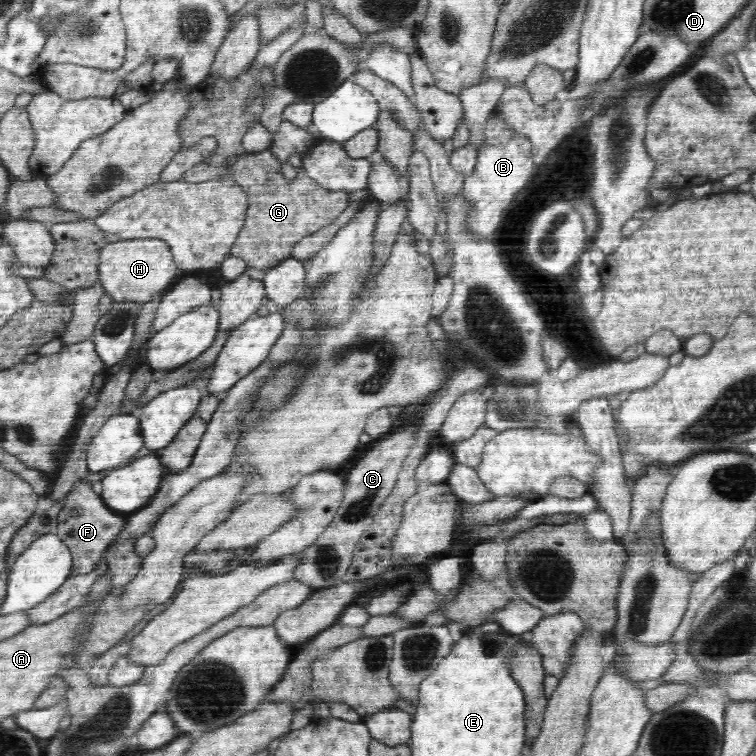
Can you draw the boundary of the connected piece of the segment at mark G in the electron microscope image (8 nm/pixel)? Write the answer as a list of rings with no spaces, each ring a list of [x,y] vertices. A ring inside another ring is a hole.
[[[265,148],[262,151],[240,155],[235,162],[225,166],[198,163],[188,169],[182,177],[188,183],[231,178],[244,189],[245,196],[248,196],[244,226],[237,234],[229,256],[241,258],[247,262],[247,266],[265,272],[292,257],[294,245],[299,240],[332,224],[350,202],[350,191],[328,190],[310,178],[306,171],[302,172],[302,168],[294,182],[286,182],[280,174],[280,168],[282,162],[270,148]]]

